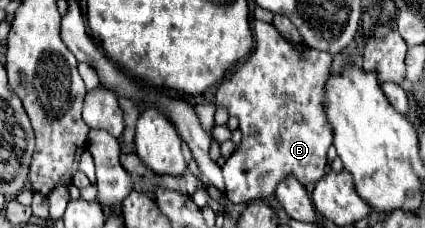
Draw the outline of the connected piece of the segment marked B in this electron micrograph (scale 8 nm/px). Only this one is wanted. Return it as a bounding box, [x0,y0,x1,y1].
[216,21,332,203]

